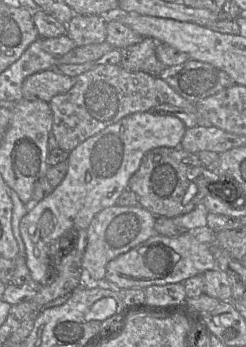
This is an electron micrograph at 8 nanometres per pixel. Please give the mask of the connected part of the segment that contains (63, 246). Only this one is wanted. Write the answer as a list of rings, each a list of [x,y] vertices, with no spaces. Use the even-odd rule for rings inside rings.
[[[138,112],[106,127],[69,152],[68,170],[63,181],[49,196],[37,202],[20,222],[26,263],[34,287],[41,288],[49,283],[51,269],[56,267],[54,251],[66,256],[76,250],[83,229],[88,229],[100,211],[117,204],[144,155],[158,147],[180,147],[186,130],[185,124],[174,116]]]

